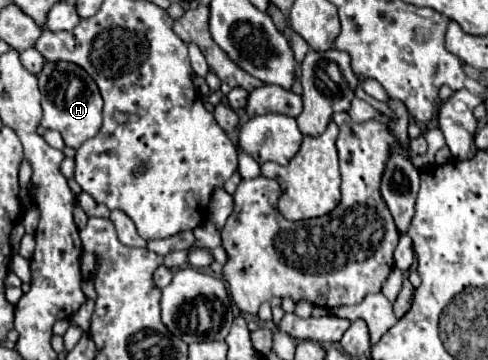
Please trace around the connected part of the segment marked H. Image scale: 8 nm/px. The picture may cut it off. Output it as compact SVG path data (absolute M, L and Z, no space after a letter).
M45 63L41 73L37 75L41 89L41 107L43 119L41 125L45 129L59 131L65 145L79 149L87 139L93 139L101 127L101 95L95 81L75 63Z

